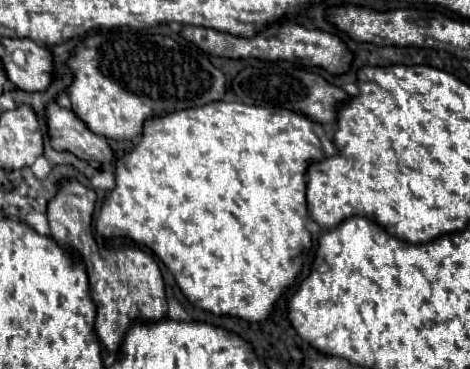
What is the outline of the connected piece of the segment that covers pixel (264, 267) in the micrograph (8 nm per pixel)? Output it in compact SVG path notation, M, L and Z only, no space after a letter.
M213 101L201 107L191 107L191 109L181 109L181 111L171 111L165 115L149 117L143 123L143 131L135 147L115 161L115 187L111 189L111 193L105 197L101 205L99 217L95 221L95 231L103 239L125 237L153 251L165 263L165 267L173 273L183 295L197 307L211 311L215 315L231 315L231 317L241 317L245 321L263 321L273 309L273 303L279 299L279 295L295 281L297 273L301 271L301 261L295 257L299 257L303 249L311 245L311 233L305 227L307 217L309 217L307 203L305 203L305 169L311 161L321 161L323 157L331 157L335 153L337 149L333 141L327 135L323 137L319 127L315 127L313 121L289 109L269 109L269 107L255 107L255 105L245 105L245 103Z

